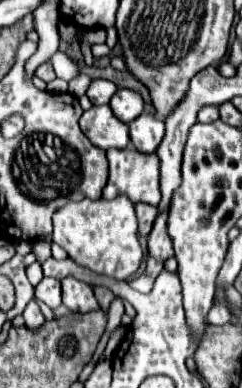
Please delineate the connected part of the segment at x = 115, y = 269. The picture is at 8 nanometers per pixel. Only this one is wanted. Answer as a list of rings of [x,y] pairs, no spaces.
[[[126,196],[114,200],[80,200],[68,202],[54,214],[52,240],[62,246],[68,256],[96,274],[106,274],[114,280],[128,280],[142,264],[144,252],[138,242],[138,222],[134,204]]]

